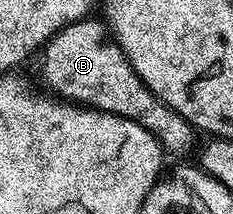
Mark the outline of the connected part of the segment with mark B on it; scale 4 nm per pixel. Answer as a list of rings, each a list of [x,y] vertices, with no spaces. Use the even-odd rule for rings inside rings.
[[[96,17],[79,19],[77,23],[71,23],[63,27],[59,33],[48,40],[42,48],[44,64],[40,71],[44,74],[44,83],[49,87],[47,90],[53,96],[64,101],[71,101],[73,104],[90,107],[93,111],[105,111],[118,117],[126,117],[145,129],[160,143],[165,152],[176,155],[184,155],[188,151],[188,146],[192,143],[194,128],[184,120],[174,109],[170,109],[145,83],[143,83],[132,68],[130,61],[124,50],[122,50],[115,38],[110,34],[109,28],[103,22],[100,23]]]

